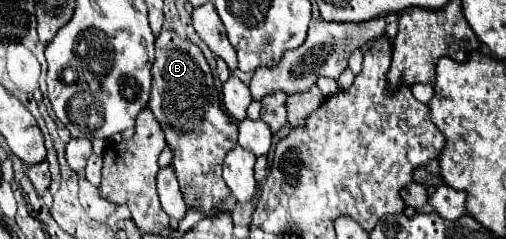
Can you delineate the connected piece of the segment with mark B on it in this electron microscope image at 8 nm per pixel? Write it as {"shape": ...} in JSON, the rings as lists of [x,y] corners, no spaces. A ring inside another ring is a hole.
{"shape":[[[162,31],[156,37],[156,59],[152,65],[152,91],[150,91],[148,107],[152,109],[158,123],[162,125],[162,131],[166,133],[166,143],[174,153],[172,165],[176,169],[176,177],[186,205],[194,209],[202,209],[208,215],[216,215],[214,205],[218,205],[230,193],[222,179],[222,159],[238,143],[238,123],[220,105],[220,97],[208,61],[202,55],[200,47],[194,45],[190,39],[178,37],[172,31]]]}

